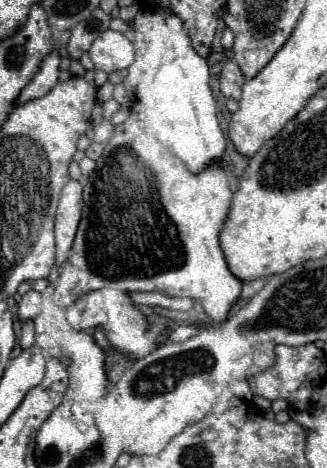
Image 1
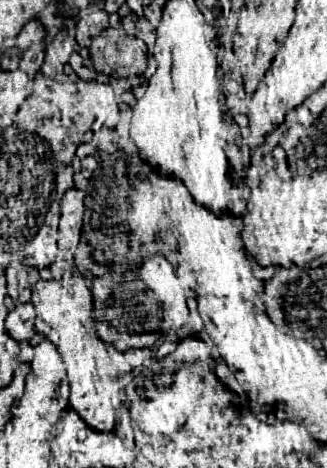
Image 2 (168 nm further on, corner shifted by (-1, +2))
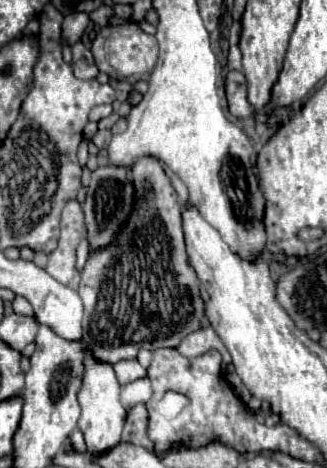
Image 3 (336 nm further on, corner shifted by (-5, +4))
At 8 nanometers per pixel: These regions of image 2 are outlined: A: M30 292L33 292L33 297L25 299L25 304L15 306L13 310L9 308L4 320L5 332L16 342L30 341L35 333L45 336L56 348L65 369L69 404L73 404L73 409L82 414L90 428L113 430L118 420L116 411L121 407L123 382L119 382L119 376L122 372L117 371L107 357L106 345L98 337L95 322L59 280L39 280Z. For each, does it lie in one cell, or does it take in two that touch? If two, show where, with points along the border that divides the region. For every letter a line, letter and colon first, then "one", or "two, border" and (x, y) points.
A: two, border (28, 299), (35, 310), (35, 318), (33, 320), (34, 333)

